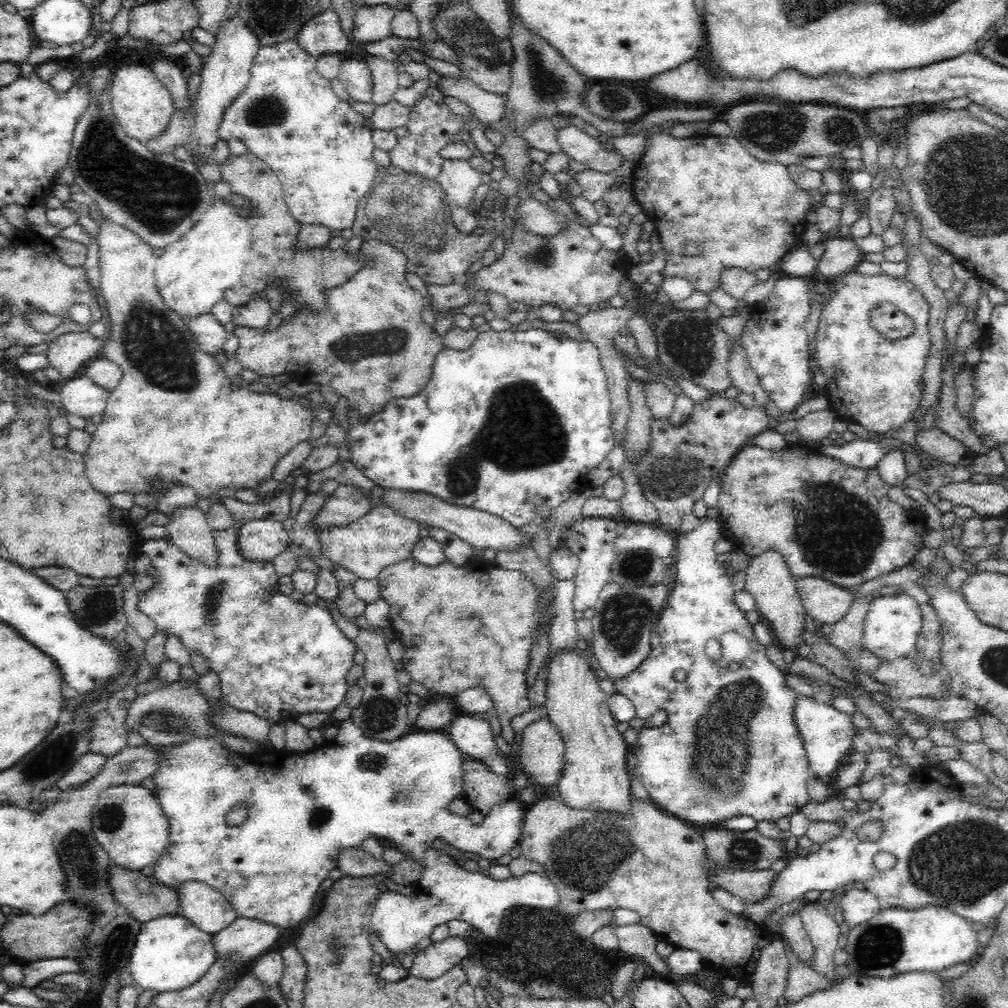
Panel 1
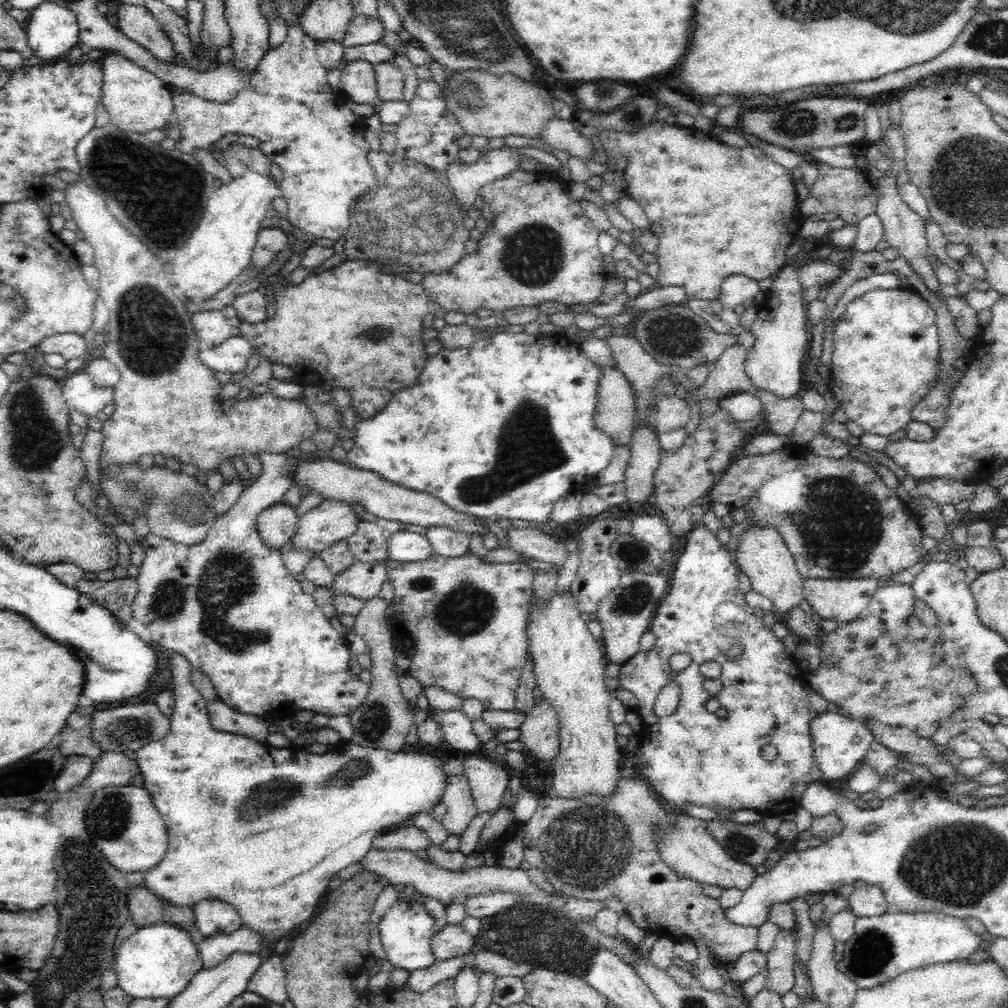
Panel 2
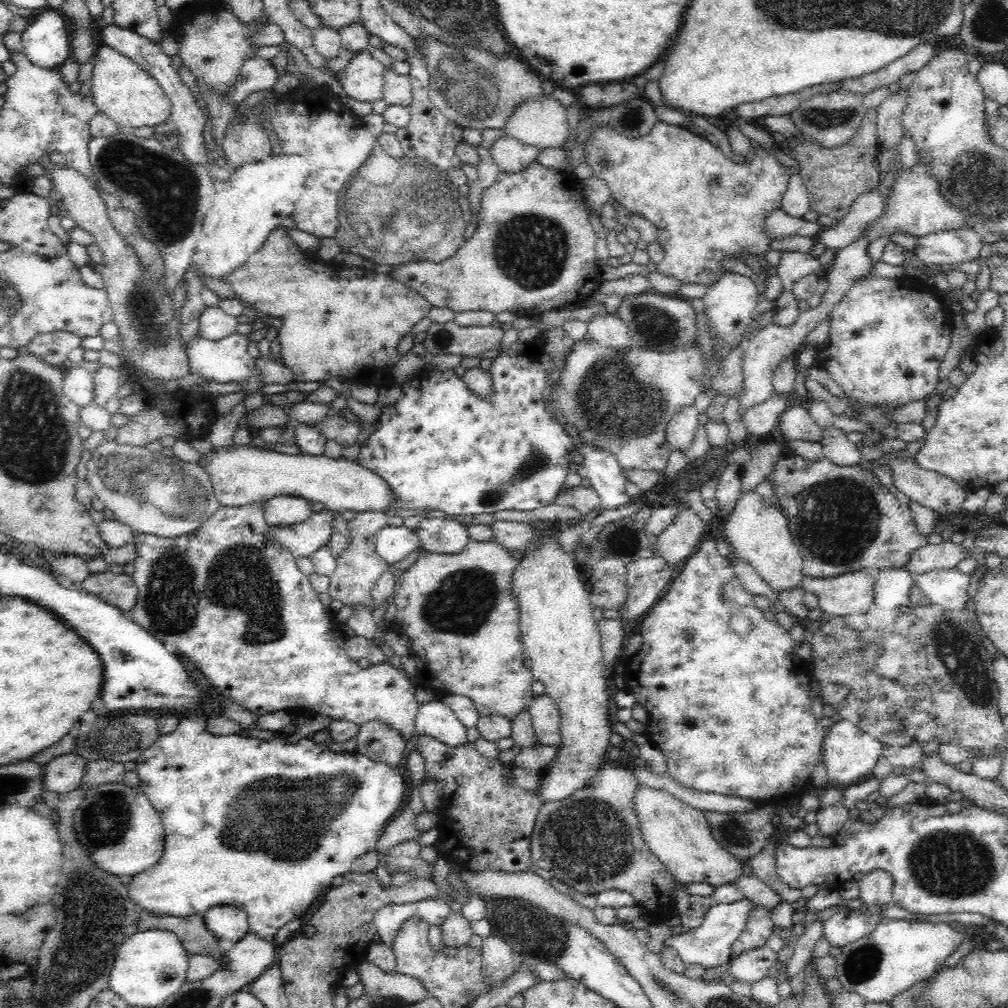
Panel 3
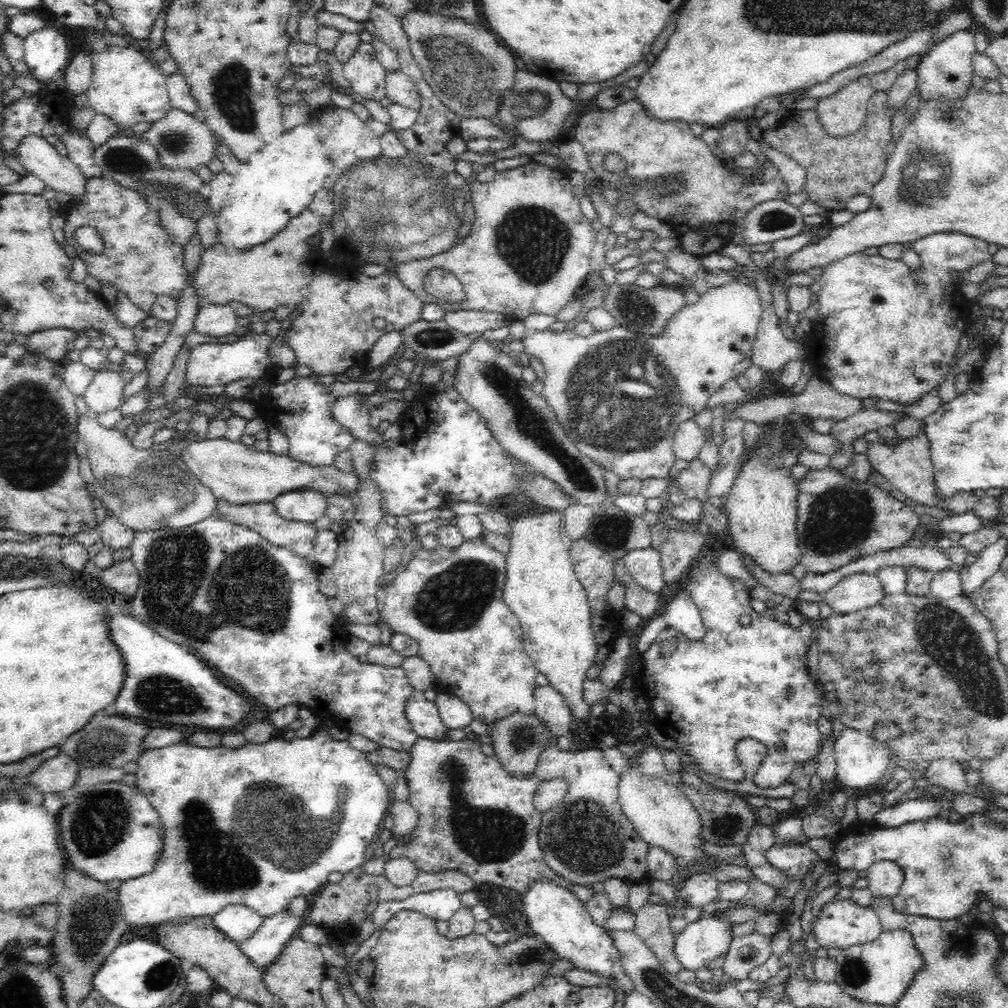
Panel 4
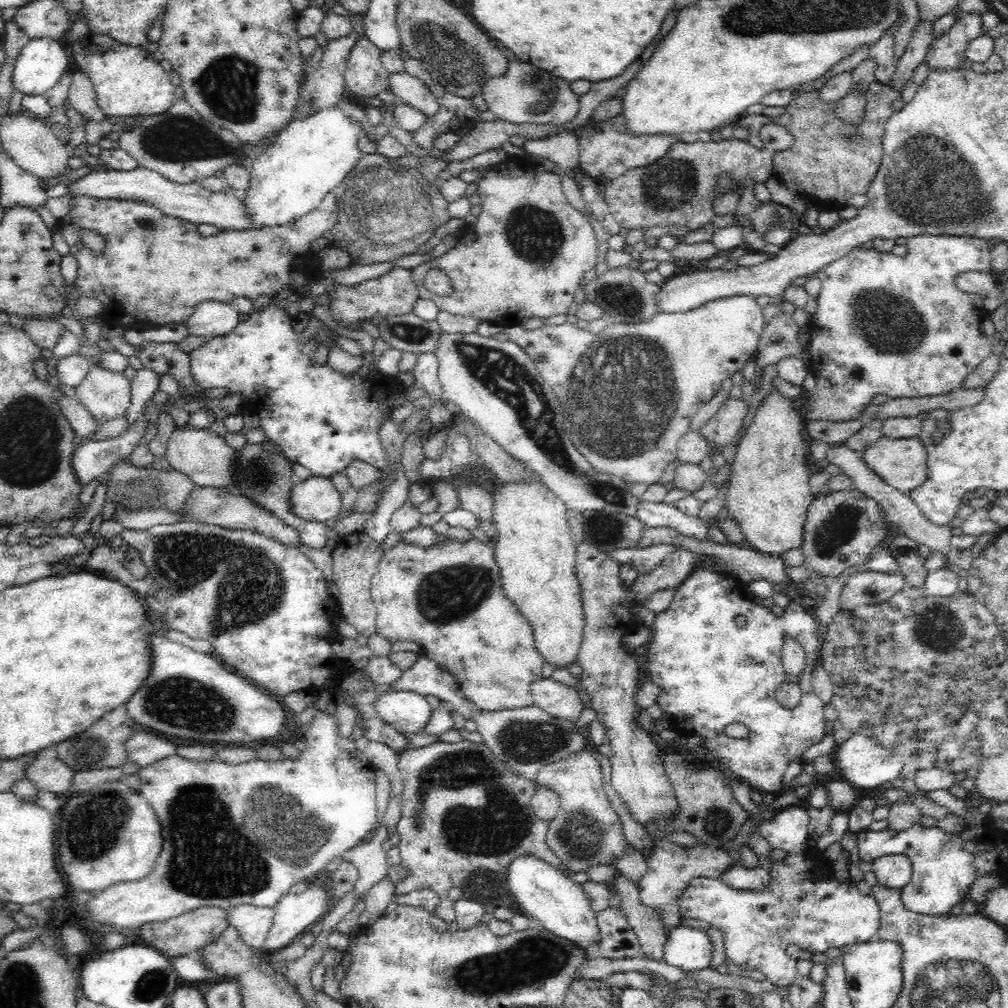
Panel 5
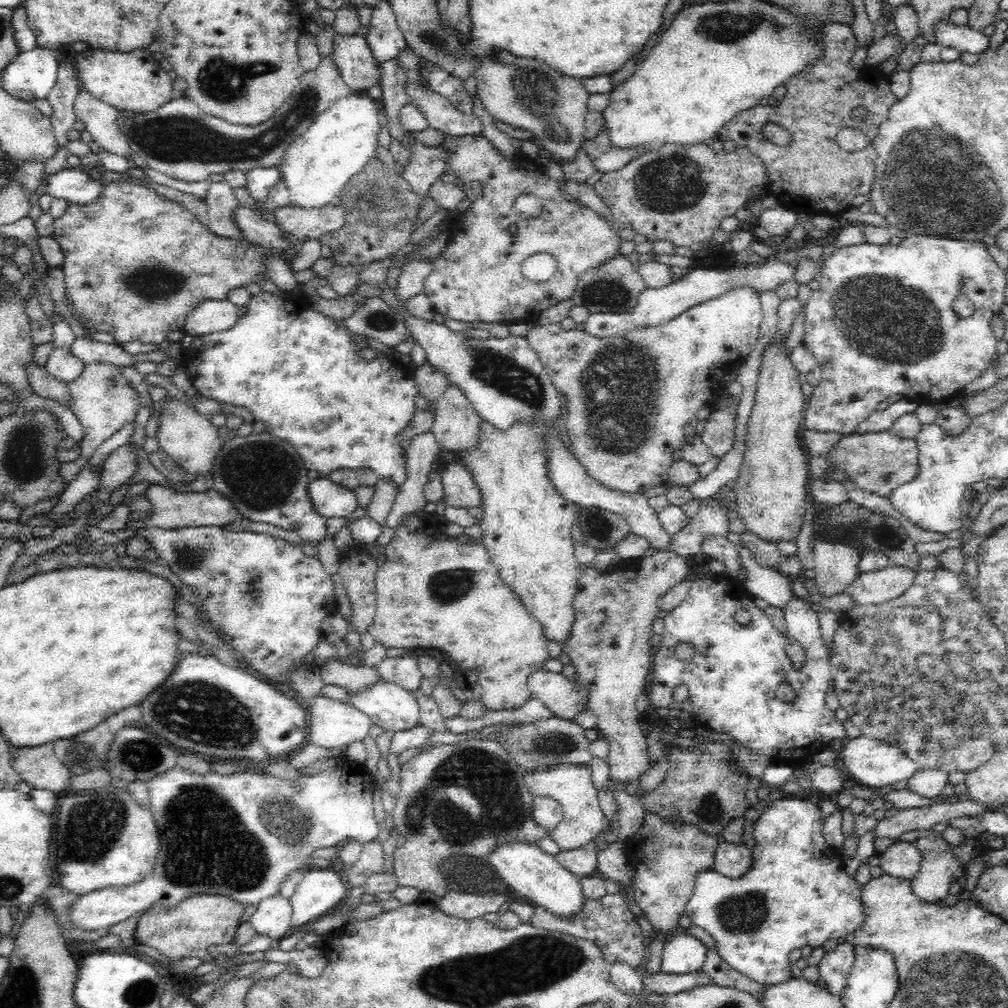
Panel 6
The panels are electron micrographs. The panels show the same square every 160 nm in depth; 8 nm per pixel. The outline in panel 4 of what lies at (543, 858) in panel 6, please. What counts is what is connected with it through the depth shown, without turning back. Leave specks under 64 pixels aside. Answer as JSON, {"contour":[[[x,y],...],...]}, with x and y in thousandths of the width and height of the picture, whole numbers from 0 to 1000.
{"contour":[[[534,871],[524,877],[516,893],[520,895],[520,905],[526,921],[540,932],[556,951],[564,952],[570,960],[606,970],[609,973],[609,981],[615,980],[620,986],[630,981],[627,972],[620,965],[616,946],[611,942],[604,924],[589,917],[580,897],[575,895],[569,885],[545,871]]]}

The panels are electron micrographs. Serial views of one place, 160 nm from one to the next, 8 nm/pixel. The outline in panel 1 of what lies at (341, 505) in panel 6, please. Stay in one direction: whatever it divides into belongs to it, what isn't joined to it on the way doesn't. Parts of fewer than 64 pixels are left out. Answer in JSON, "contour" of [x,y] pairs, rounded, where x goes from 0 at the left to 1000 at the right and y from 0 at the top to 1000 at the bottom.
{"contour":[[[254,514],[237,526],[237,545],[246,556],[272,556],[287,541],[288,530],[282,519],[267,514]]]}

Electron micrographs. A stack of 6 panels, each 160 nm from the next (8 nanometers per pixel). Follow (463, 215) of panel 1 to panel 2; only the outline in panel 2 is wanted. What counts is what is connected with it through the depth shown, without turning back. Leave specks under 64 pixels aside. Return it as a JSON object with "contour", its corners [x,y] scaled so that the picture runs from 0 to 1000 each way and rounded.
{"contour":[[[498,145],[485,150],[482,155],[478,154],[470,163],[462,163],[454,159],[448,162],[441,170],[442,181],[449,187],[449,194],[453,196],[455,203],[466,204],[468,199],[473,196],[474,187],[485,179],[491,180],[499,178],[508,170],[515,167],[518,161],[532,159],[538,164],[547,165],[548,169],[556,167],[556,160],[552,158],[544,149],[534,147],[533,145]]]}

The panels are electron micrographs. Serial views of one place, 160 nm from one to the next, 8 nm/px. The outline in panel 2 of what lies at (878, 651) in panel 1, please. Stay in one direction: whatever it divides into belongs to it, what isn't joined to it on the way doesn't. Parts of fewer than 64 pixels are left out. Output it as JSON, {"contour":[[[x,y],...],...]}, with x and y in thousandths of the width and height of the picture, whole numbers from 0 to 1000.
{"contour":[[[881,577],[871,582],[863,594],[861,606],[874,613],[881,624],[889,626],[891,615],[900,614],[907,603],[907,586],[904,580],[892,577]]]}

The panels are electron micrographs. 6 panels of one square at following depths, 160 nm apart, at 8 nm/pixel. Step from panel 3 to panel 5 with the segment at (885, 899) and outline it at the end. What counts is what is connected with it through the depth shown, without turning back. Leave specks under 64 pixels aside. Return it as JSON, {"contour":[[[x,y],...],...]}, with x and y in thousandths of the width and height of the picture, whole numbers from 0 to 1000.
{"contour":[[[880,848],[866,855],[870,876],[879,881],[895,881],[901,877],[906,864],[905,856],[898,848]]]}

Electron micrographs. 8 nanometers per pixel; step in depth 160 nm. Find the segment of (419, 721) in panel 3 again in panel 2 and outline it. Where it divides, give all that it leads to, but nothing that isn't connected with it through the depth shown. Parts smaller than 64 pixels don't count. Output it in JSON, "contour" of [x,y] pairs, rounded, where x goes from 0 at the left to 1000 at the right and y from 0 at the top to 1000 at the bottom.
{"contour":[[[427,702],[424,714],[432,714],[437,720],[439,734],[449,743],[466,748],[476,742],[474,732],[470,730],[467,715],[457,704],[435,705]]]}

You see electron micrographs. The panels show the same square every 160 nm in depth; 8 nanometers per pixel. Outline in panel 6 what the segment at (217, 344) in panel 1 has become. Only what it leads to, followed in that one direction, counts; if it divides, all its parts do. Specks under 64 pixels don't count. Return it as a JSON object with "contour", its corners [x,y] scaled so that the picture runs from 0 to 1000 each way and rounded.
{"contour":[[[225,297],[202,298],[185,314],[183,329],[198,334],[226,327],[237,315],[236,305]]]}

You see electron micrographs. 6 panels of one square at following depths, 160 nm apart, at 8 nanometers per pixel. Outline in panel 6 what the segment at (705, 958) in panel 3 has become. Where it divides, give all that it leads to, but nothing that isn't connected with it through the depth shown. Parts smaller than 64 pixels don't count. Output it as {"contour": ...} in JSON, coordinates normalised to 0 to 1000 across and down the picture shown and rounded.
{"contour":[[[677,926],[660,936],[656,963],[663,966],[690,964],[699,952],[700,942],[694,932]]]}

